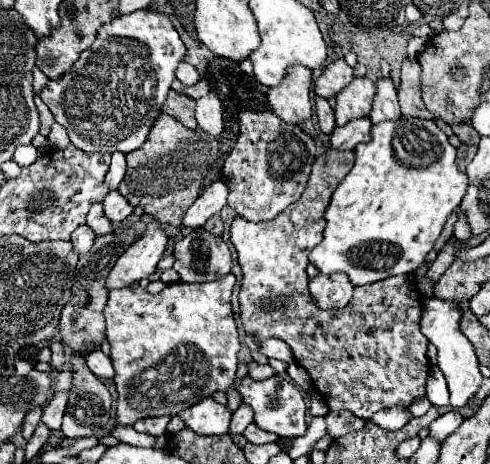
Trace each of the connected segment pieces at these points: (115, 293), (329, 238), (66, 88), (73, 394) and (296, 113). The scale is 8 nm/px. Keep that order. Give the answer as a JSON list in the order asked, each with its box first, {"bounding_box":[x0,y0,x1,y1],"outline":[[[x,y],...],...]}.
[{"bounding_box":[104,274,240,426],"outline":[[[226,274],[214,282],[168,284],[160,294],[152,296],[142,286],[132,284],[126,288],[112,290],[104,308],[106,336],[110,342],[110,358],[116,370],[114,384],[118,392],[116,424],[132,426],[136,420],[178,414],[180,410],[212,396],[214,392],[226,392],[236,378],[240,336],[232,314],[230,298],[236,286],[236,276]]]},{"bounding_box":[308,116,468,286],"outline":[[[402,116],[400,120],[372,126],[370,134],[370,142],[358,144],[354,148],[354,168],[334,190],[324,214],[324,238],[308,256],[310,264],[314,264],[322,274],[342,272],[354,286],[408,274],[418,268],[426,254],[434,248],[446,218],[460,204],[468,186],[466,176],[460,174],[456,166],[456,148],[450,146],[448,136],[436,126],[434,120]]]},{"bounding_box":[40,8,186,154],"outline":[[[152,8],[136,10],[132,14],[112,20],[110,24],[100,26],[94,44],[80,54],[70,72],[66,72],[58,80],[50,80],[48,86],[42,90],[40,98],[54,114],[54,120],[66,128],[70,142],[78,150],[110,154],[118,150],[122,154],[128,154],[144,144],[166,100],[166,94],[174,80],[174,70],[182,62],[184,54],[186,46],[164,12]]]},{"bounding_box":[62,356,112,438],"outline":[[[70,356],[70,368],[72,368],[72,386],[68,390],[68,406],[64,412],[62,432],[68,438],[84,438],[84,436],[96,436],[104,438],[110,428],[110,406],[112,396],[108,388],[96,378],[90,368],[86,366],[84,356]]]},{"bounding_box":[268,66,312,124],"outline":[[[290,66],[284,80],[278,86],[268,88],[268,104],[284,122],[302,124],[312,116],[310,86],[312,72],[304,66]]]}]

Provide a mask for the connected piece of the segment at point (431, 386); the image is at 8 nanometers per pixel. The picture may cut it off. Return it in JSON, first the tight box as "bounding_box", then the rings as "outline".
{"bounding_box":[426,366,448,406],"outline":[[[438,366],[430,368],[430,376],[428,376],[428,384],[426,384],[426,398],[434,406],[448,406],[448,388],[444,384],[444,376]]]}

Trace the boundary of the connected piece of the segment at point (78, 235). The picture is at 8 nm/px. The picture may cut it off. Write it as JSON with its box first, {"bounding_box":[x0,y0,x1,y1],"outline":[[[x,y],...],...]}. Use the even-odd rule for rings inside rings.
{"bounding_box":[70,224,94,256],"outline":[[[82,224],[80,228],[76,228],[76,232],[72,232],[70,242],[72,242],[72,248],[74,248],[74,252],[76,252],[78,256],[86,254],[86,252],[92,248],[92,244],[94,244],[92,230],[90,230],[86,224]]]}

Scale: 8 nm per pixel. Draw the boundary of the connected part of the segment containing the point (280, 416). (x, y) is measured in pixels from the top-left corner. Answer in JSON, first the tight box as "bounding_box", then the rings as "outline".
{"bounding_box":[236,376,306,438],"outline":[[[244,376],[236,388],[236,392],[242,398],[242,404],[250,406],[254,412],[254,424],[266,432],[274,432],[280,438],[298,438],[306,434],[306,404],[302,398],[302,392],[292,384],[290,380],[282,376],[270,376],[266,380],[252,380],[250,376]]]}

